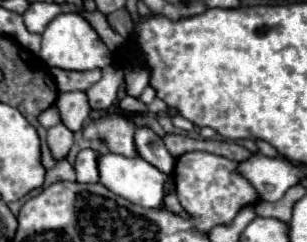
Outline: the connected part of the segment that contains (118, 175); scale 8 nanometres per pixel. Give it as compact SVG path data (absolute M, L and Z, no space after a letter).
M105 153L105 155L99 155L97 163L99 163L99 183L105 185L109 191L135 203L135 205L161 207L163 195L173 189L173 181L139 155L137 157L125 157L125 155Z

